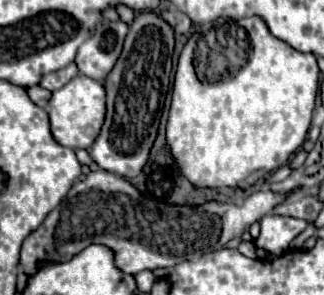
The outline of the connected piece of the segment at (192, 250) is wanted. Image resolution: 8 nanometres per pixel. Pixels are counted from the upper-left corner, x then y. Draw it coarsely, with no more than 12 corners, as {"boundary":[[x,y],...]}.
{"boundary":[[97,169],[23,241],[21,267],[91,243],[131,275],[227,245],[279,205],[169,209]]}

